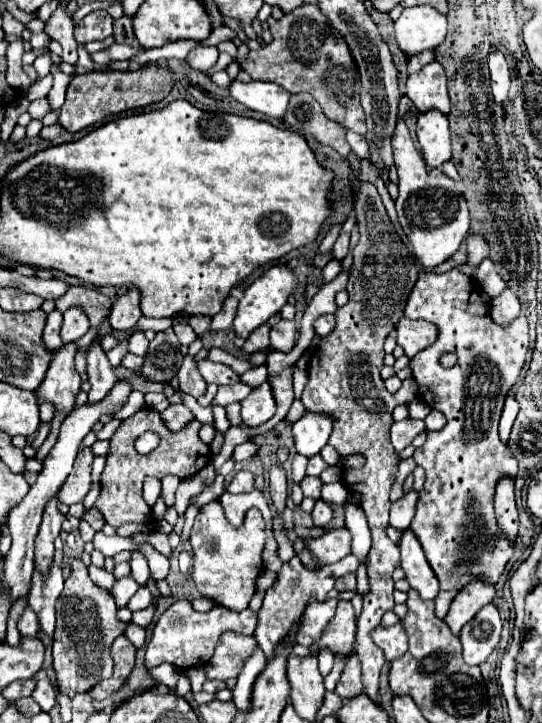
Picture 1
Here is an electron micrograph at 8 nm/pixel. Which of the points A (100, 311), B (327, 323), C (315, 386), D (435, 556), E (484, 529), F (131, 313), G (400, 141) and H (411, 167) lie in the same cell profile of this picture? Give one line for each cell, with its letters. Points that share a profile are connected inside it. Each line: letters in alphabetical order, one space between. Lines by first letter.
A
B
C
D E
F
G H

